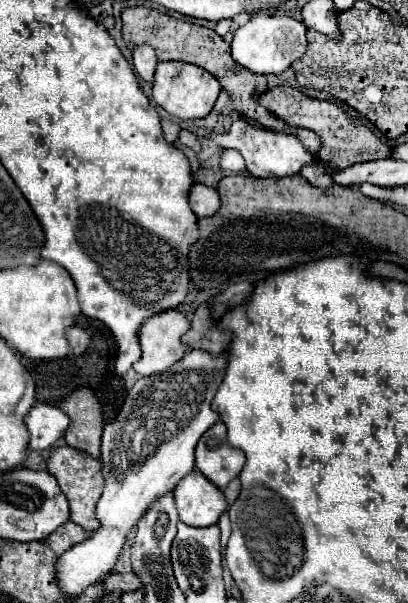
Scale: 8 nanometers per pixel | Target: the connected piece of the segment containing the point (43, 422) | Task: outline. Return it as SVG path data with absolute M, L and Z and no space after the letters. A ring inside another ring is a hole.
M34 403L30 413L24 417L24 425L30 433L30 449L48 449L52 447L68 427L68 415L58 407L46 403Z

